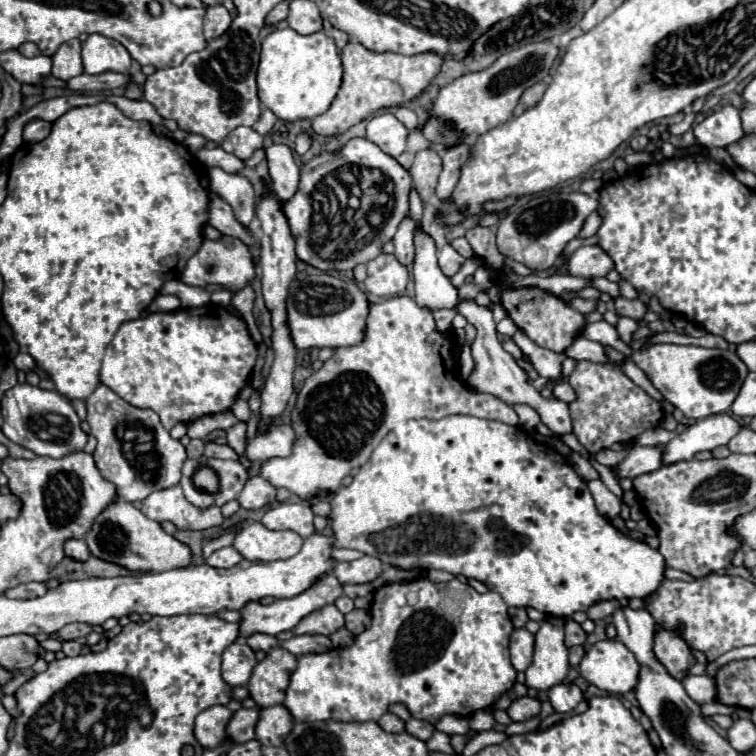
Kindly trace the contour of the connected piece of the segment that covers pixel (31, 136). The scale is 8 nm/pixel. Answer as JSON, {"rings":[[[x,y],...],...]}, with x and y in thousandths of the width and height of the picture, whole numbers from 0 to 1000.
{"rings":[[[45,157],[45,160],[34,163],[34,168],[32,168],[32,187],[37,187],[37,189],[56,187],[58,181],[63,181],[66,171],[69,171],[69,163],[56,160],[56,157]]]}

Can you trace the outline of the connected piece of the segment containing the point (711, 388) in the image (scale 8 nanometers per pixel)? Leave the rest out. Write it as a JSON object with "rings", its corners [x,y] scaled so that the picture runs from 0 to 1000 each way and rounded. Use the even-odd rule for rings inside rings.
{"rings":[[[802,425],[780,427],[772,435],[772,446],[791,451],[796,456],[810,456],[823,467],[833,470],[833,475],[857,496],[857,501],[878,522],[878,528],[884,528],[910,554],[931,554],[937,549],[963,544],[971,528],[976,525],[984,499],[989,496],[987,483],[966,462],[934,462],[923,456],[870,454],[870,456],[860,456],[860,462],[854,464],[839,464],[831,456],[825,456],[815,435]]]}

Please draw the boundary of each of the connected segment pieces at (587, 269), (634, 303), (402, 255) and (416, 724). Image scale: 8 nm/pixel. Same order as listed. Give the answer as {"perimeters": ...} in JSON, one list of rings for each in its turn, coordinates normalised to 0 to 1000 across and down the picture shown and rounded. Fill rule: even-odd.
{"perimeters":[[[[791,324],[767,327],[757,340],[751,358],[765,366],[802,366],[812,356],[812,345]]],[[[817,393],[815,396],[815,411],[817,417],[823,419],[836,419],[836,422],[849,422],[852,414],[857,411],[857,403],[849,401],[847,396],[825,396],[825,393]]],[[[537,284],[521,311],[521,327],[524,327],[524,340],[534,348],[534,351],[545,351],[548,345],[548,306],[550,306],[550,290],[545,290],[542,284]]],[[[542,948],[537,954],[537,967],[542,972],[548,972],[550,978],[558,978],[558,980],[566,980],[566,975],[574,970],[574,959],[566,956],[566,954],[558,954],[558,951],[548,951]]]]}

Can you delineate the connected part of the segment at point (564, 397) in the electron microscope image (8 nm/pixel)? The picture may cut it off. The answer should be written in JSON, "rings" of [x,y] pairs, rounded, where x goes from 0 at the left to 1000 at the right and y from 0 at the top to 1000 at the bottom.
{"rings":[[[738,504],[738,507],[733,507],[730,520],[733,520],[735,528],[741,528],[741,530],[746,530],[746,533],[759,530],[759,525],[762,525],[762,522],[759,522],[759,515],[757,515],[749,504]]]}

